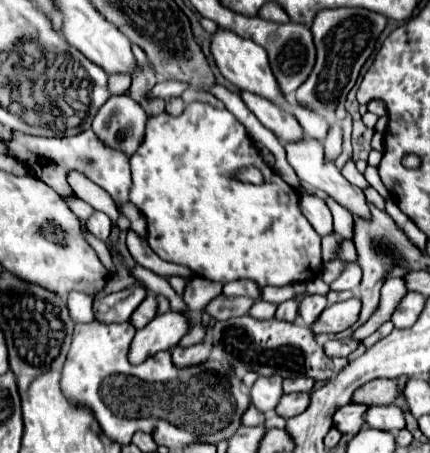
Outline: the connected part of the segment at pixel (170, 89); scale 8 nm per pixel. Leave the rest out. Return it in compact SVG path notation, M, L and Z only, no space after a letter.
M157 82L157 84L151 88L151 92L147 94L147 98L149 98L149 100L153 100L153 98L167 100L167 98L171 98L171 96L181 96L183 90L187 90L187 88L189 88L189 86L185 86L183 82Z

